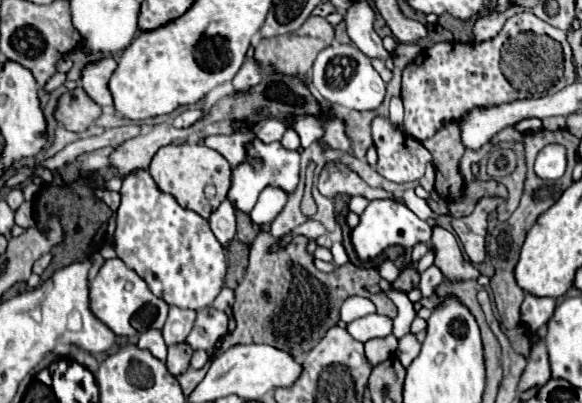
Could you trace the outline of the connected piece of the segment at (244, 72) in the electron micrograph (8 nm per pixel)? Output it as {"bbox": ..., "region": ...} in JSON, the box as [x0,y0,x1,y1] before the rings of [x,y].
{"bbox":[232,58,262,90],"region":[[[254,58],[246,60],[244,66],[240,68],[240,72],[238,72],[238,74],[234,76],[234,80],[232,80],[234,88],[236,88],[236,90],[246,90],[246,88],[258,84],[258,80],[260,80],[260,68],[262,68],[262,66],[260,66],[258,60],[254,60]]]}

